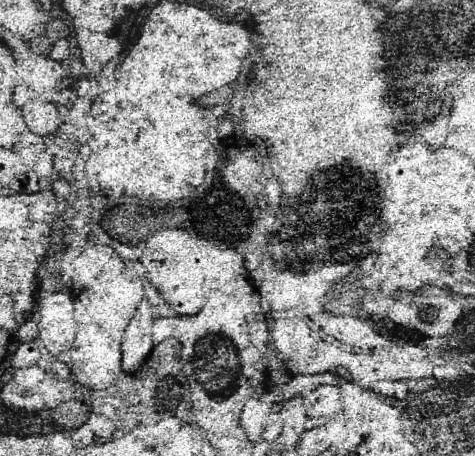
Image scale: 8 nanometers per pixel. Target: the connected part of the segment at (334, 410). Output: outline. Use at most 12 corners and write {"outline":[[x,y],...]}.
{"outline":[[334,386],[304,396],[304,428],[310,418],[334,418],[340,398]]}

